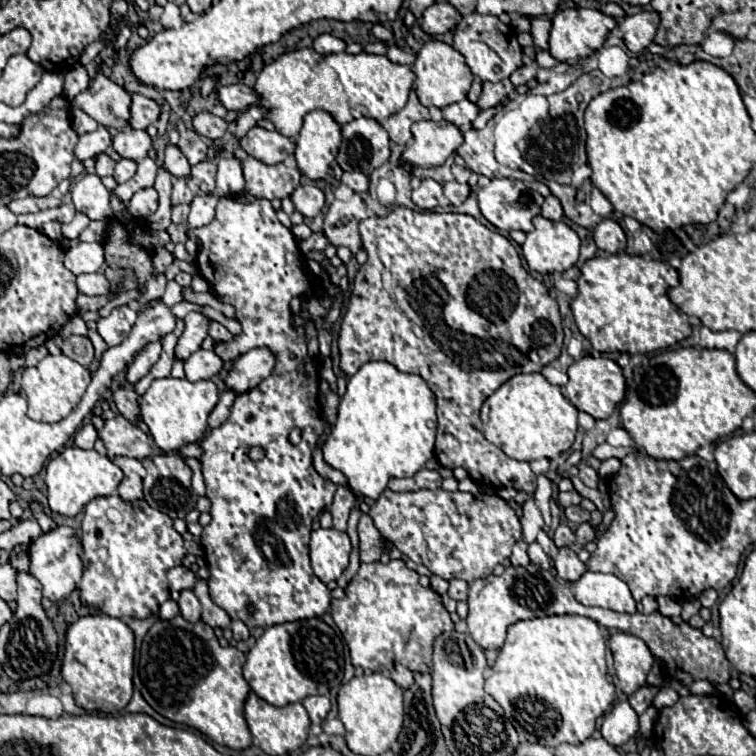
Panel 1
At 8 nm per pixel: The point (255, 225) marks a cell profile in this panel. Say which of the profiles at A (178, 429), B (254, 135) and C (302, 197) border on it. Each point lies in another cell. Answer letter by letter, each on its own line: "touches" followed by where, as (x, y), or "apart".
A: touches (204, 436)
B: apart
C: apart

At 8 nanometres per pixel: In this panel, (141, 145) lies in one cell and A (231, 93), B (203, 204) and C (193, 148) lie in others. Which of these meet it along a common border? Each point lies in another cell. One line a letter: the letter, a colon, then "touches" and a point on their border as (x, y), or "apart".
A: apart
B: apart
C: apart

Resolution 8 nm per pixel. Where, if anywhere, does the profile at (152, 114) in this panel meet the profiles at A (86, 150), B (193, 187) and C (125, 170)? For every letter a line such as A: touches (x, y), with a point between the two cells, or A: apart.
A: apart
B: apart
C: apart

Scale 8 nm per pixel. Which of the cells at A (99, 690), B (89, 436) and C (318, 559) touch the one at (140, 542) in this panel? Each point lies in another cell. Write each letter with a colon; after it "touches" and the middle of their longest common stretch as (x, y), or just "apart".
A: touches (110, 615)
B: apart
C: apart

